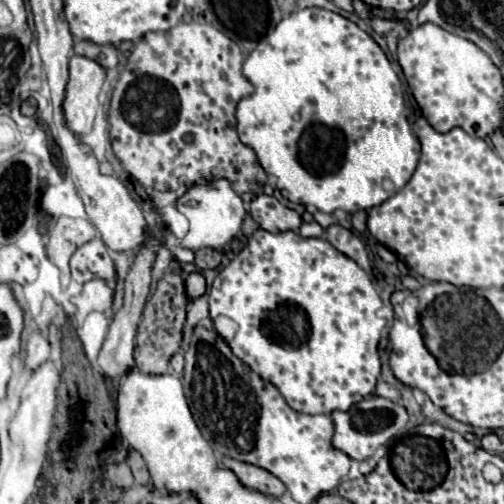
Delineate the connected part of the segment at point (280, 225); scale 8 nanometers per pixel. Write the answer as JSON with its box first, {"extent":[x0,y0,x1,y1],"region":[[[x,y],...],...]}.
{"extent":[250,194,302,232],"region":[[[260,194],[250,202],[250,216],[268,232],[298,232],[302,224],[302,218],[294,210],[282,206],[274,196],[266,194]]]}

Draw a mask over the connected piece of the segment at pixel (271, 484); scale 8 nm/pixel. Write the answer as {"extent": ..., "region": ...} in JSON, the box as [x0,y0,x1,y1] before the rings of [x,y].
{"extent":[222,458,284,496],"region":[[[224,458],[222,460],[226,468],[230,468],[244,486],[248,488],[254,488],[254,490],[260,490],[264,494],[270,494],[270,496],[282,496],[284,494],[284,484],[272,476],[270,472],[266,472],[264,468],[258,468],[254,464],[244,464],[240,460],[232,460],[232,458]]]}

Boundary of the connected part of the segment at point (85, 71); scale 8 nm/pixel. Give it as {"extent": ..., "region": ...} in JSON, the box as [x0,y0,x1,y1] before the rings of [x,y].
{"extent":[64,56,104,136],"region":[[[72,56],[68,62],[68,88],[64,94],[64,118],[68,128],[78,136],[84,136],[92,130],[98,94],[104,84],[104,68],[84,56]]]}

